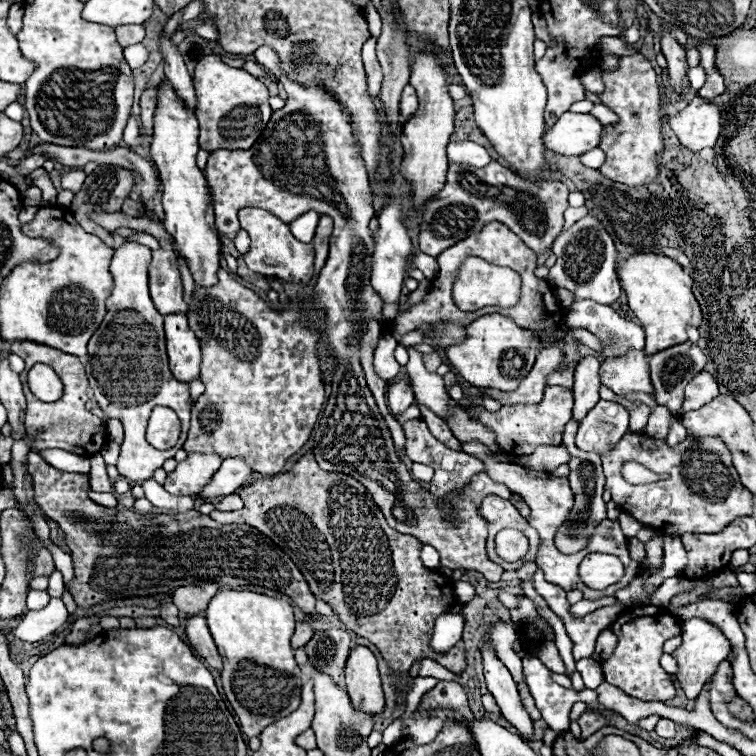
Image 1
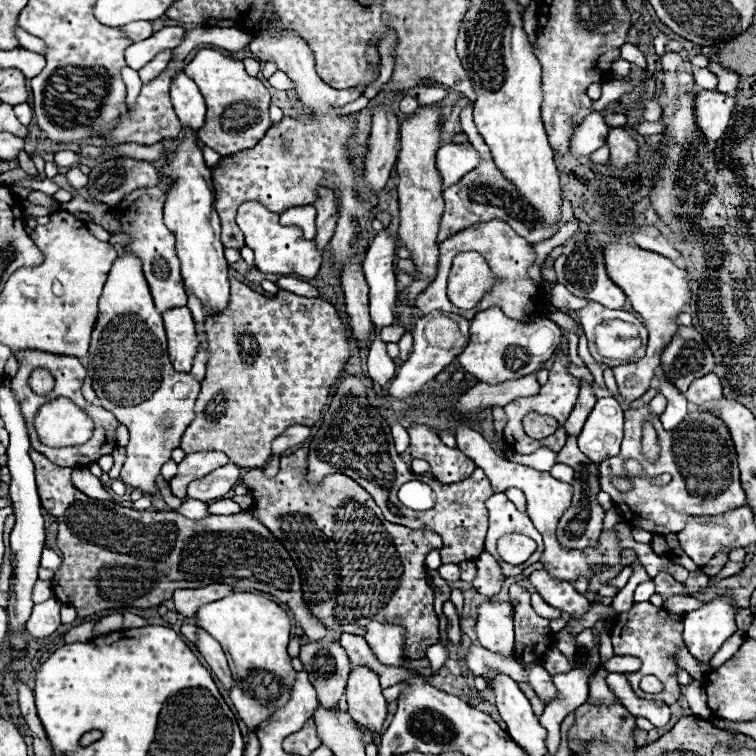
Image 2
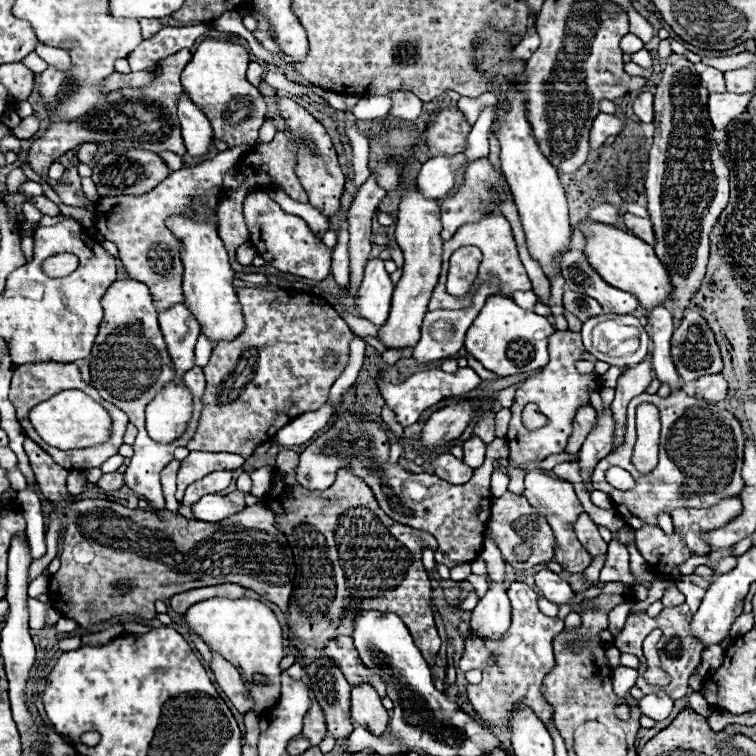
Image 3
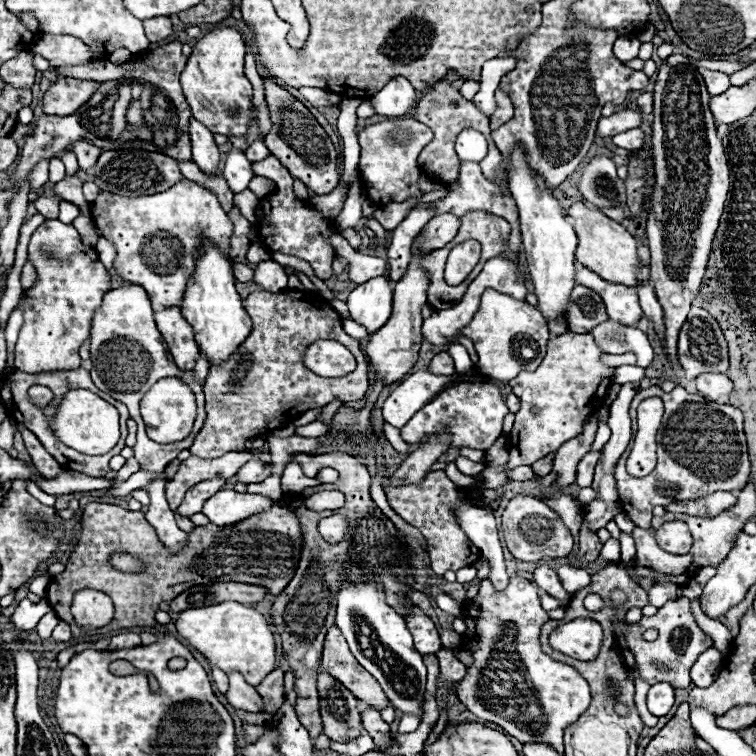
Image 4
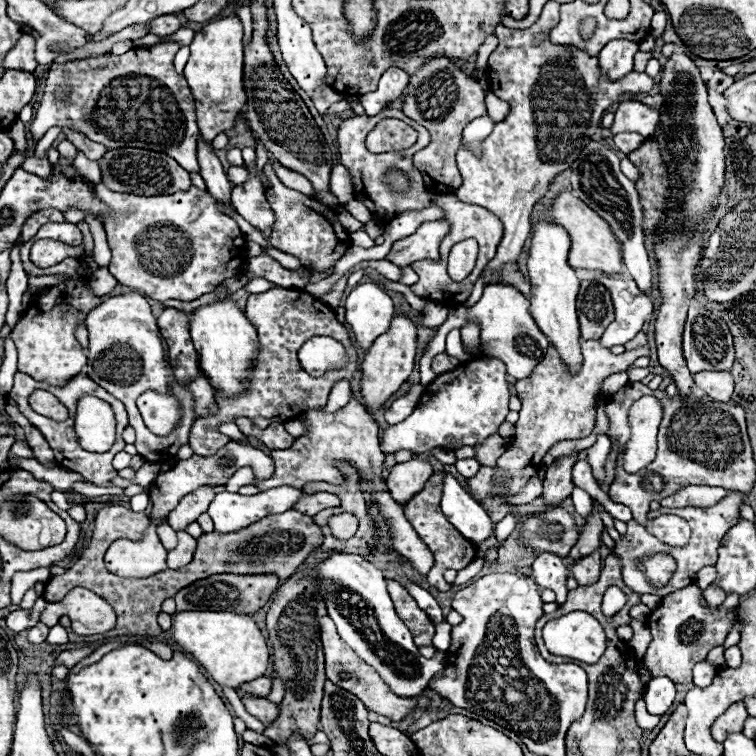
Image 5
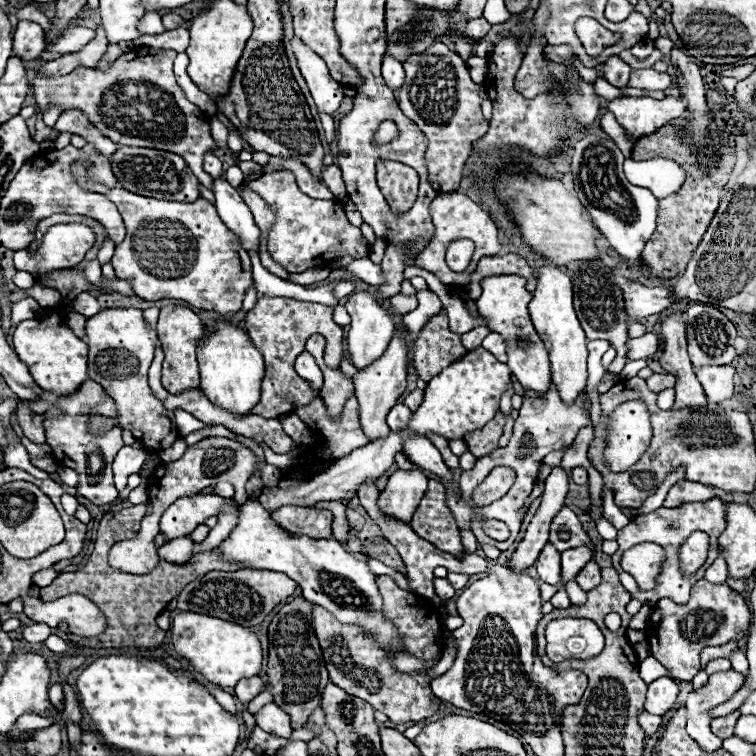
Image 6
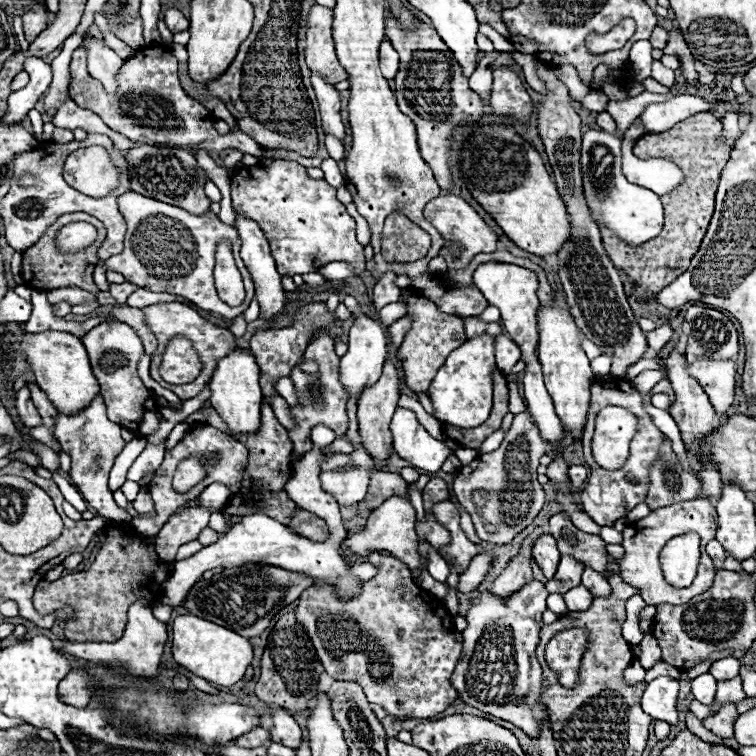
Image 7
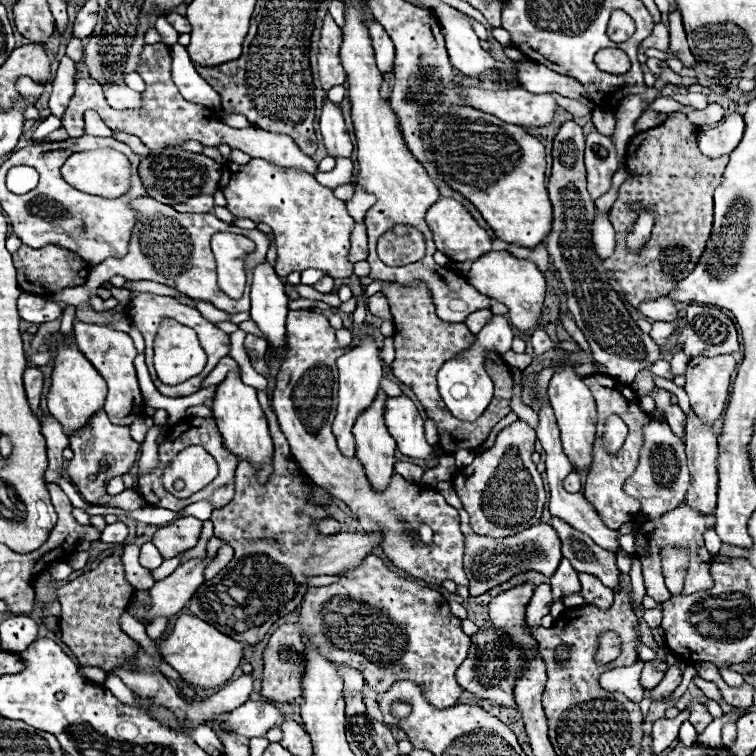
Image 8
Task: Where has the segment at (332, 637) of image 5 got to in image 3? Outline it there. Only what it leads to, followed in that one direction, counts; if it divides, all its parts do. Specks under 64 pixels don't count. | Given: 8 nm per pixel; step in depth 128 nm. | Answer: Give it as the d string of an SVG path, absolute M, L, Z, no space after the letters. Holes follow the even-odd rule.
M338 636L338 638L332 638L326 648L324 648L324 654L336 662L336 666L342 670L344 678L356 686L356 684L372 684L378 692L378 696L383 699L386 693L386 684L372 672L368 670L360 658L358 658L358 652L352 644L352 638L350 636Z

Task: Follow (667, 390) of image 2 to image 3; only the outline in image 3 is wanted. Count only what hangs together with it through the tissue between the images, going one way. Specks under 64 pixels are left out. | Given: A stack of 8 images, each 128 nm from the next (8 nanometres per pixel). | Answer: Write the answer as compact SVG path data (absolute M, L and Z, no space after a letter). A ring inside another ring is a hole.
M656 306L648 312L646 318L648 318L646 330L652 340L652 364L654 364L656 376L660 382L666 382L670 384L672 390L676 390L680 388L680 380L670 354L670 338L674 332L672 314L664 306Z

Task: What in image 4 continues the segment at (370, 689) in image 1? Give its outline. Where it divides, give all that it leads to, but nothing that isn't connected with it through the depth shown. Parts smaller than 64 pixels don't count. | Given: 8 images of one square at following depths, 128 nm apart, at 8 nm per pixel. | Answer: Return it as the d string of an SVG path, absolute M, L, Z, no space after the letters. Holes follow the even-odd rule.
M368 708L366 712L362 712L362 724L364 724L364 730L372 736L378 750L386 750L394 744L394 736L390 734L390 726L380 718L378 710Z

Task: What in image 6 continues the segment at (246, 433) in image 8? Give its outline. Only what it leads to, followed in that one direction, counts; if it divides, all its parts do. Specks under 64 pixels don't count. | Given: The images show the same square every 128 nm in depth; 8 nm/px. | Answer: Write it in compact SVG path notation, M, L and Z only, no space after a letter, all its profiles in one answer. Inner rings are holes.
M218 324L210 330L210 334L202 340L198 350L200 362L200 390L216 404L228 412L236 412L236 416L246 416L260 400L260 380L264 378L264 360L260 350L252 344L250 336L242 332L238 326Z

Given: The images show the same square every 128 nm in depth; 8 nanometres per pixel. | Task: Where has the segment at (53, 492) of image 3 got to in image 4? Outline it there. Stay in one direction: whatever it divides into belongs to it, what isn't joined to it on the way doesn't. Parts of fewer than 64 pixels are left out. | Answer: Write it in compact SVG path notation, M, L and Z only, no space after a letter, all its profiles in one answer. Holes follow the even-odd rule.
M16 422L16 426L24 438L24 444L32 456L32 464L36 466L36 470L46 478L58 476L58 472L62 472L62 466L52 458L52 454L46 452L46 448L40 444L40 440L32 432L28 432L28 428L24 428L22 422Z

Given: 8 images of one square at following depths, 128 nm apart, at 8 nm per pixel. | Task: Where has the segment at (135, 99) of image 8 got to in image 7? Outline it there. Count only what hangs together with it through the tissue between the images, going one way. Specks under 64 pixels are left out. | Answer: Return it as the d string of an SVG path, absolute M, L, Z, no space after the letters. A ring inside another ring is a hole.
M90 38L90 42L84 44L84 48L88 52L90 76L100 80L104 84L106 92L118 92L114 68L122 68L124 60L112 48L108 48L104 42L98 42L96 38Z

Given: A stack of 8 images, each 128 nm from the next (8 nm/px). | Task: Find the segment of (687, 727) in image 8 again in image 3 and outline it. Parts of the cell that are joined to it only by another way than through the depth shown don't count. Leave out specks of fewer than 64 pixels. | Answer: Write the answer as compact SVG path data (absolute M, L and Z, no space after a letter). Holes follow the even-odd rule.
M664 690L646 694L642 700L638 700L642 714L652 716L654 720L664 720L672 712L672 704L674 704L674 700Z

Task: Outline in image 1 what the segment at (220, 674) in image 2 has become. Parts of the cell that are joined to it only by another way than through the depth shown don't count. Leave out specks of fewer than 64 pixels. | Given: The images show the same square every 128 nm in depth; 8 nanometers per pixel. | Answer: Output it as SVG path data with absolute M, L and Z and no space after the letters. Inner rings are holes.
M196 614L196 616L190 616L190 618L186 620L186 636L188 636L192 648L194 648L202 658L206 658L206 662L208 662L214 670L222 672L222 656L218 654L216 644L214 644L214 640L212 640L210 632L208 632L204 614Z

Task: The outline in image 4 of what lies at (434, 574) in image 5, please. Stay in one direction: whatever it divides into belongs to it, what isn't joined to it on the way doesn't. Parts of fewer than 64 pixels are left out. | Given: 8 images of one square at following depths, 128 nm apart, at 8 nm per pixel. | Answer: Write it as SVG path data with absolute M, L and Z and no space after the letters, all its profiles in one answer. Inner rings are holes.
M444 470L430 472L420 486L386 486L386 496L390 506L414 528L420 530L422 538L426 540L428 554L430 554L430 568L436 576L442 576L444 572L470 566L480 558L480 550L468 540L468 536L462 532L462 528L456 522L456 516L452 514L454 502L472 502L478 500L476 490L458 488L450 482Z

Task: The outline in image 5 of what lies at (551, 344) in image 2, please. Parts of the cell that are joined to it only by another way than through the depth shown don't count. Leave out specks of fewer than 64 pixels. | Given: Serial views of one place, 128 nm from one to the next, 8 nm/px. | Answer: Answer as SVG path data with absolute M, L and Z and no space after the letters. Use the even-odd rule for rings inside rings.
M488 284L488 288L484 288L482 298L472 308L468 308L468 312L454 312L454 308L452 308L446 322L442 326L438 326L438 332L432 338L428 352L419 361L420 383L428 385L435 379L436 374L431 370L432 356L444 350L444 338L446 338L448 330L462 328L468 320L476 320L480 324L480 330L482 330L480 338L486 344L486 350L482 352L484 356L500 358L506 364L508 374L514 378L528 378L532 374L532 368L536 368L536 364L540 364L546 348L550 346L550 342L540 332L534 318L530 316L528 306L530 306L530 302L514 286Z

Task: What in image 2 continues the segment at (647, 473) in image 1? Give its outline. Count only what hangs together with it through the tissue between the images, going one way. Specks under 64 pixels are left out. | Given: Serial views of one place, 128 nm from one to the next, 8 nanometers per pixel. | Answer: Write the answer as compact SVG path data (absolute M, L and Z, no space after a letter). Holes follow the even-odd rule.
M598 398L594 410L590 412L580 436L580 450L592 460L600 462L616 456L622 442L622 408L616 398ZM626 460L624 462L624 470L627 477L633 478L643 478L645 476L642 465L637 460Z

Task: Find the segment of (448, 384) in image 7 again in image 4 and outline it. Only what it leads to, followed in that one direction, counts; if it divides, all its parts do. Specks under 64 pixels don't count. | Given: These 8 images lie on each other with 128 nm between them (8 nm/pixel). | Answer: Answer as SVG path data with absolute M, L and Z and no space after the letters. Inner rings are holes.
M474 374L468 380L460 380L434 396L412 416L412 420L408 420L404 428L400 428L400 436L406 444L422 444L428 440L428 436L436 436L438 432L446 430L452 448L468 446L476 450L488 450L502 436L502 420L506 414L508 408L500 388L496 384L488 384L488 376L484 378L482 374ZM220 490L204 502L202 512L216 526L230 526L240 520L246 520L248 516L254 516L256 512L268 510L274 504L276 502L268 496L238 494L234 490Z

